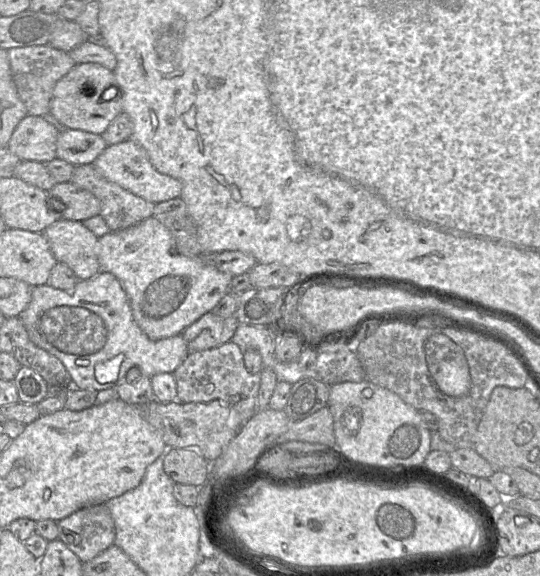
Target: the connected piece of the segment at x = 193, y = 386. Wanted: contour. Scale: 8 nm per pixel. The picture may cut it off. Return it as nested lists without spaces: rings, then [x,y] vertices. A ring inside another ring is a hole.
[[[231,341],[215,348],[189,353],[172,374],[176,380],[179,402],[221,401],[240,414],[240,429],[257,412],[260,374],[246,370],[239,346]]]

